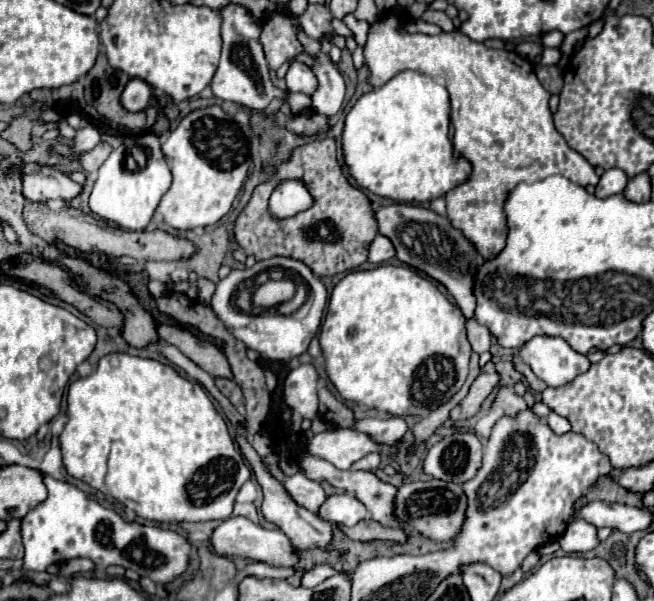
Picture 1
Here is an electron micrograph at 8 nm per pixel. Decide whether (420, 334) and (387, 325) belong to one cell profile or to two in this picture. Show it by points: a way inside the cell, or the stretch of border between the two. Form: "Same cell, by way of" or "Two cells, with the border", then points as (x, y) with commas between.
Same cell, by way of (400, 337)

